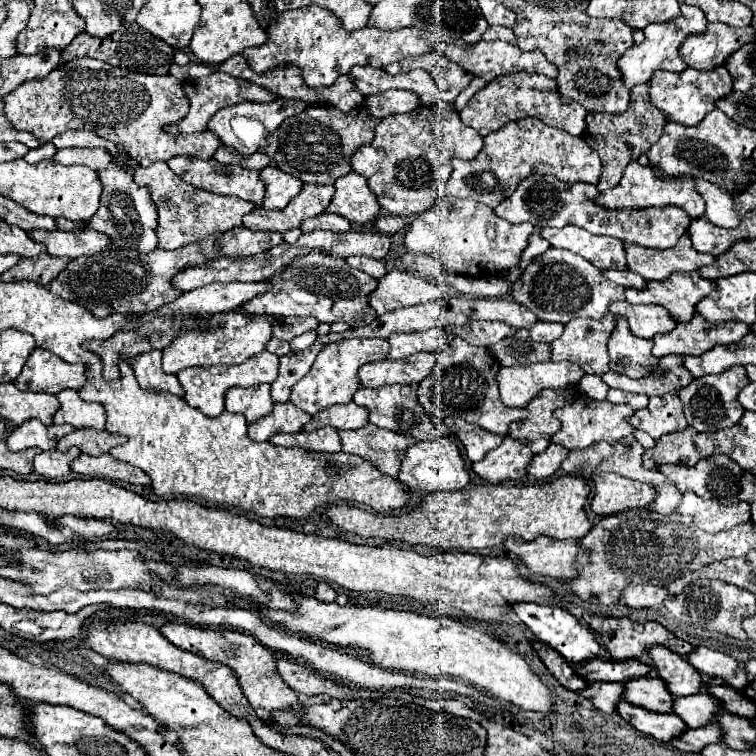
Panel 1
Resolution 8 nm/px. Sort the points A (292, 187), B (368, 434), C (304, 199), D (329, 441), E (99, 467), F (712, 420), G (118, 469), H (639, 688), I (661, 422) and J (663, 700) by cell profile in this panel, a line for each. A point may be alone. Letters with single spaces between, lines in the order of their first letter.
A
B
C
D
E G
F
H J
I

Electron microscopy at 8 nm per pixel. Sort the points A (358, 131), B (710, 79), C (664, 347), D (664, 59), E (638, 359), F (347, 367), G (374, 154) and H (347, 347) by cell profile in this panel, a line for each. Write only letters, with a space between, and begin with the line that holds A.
A
B
C
D
E
F H
G

